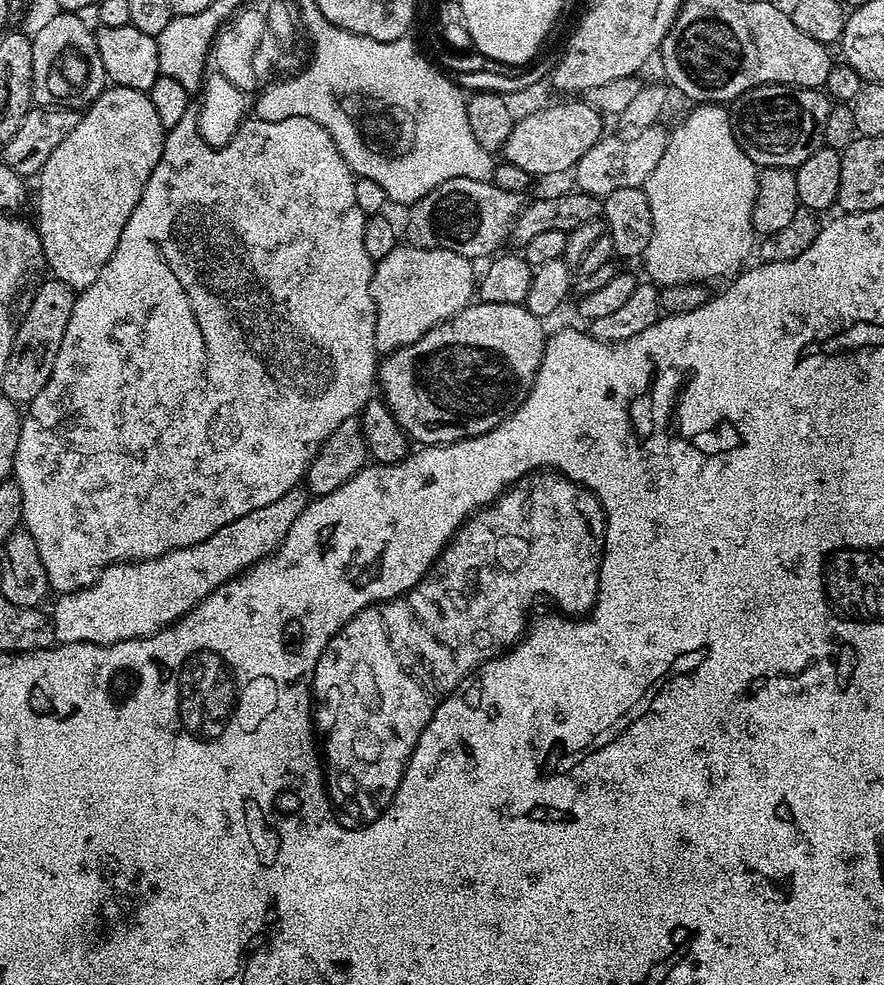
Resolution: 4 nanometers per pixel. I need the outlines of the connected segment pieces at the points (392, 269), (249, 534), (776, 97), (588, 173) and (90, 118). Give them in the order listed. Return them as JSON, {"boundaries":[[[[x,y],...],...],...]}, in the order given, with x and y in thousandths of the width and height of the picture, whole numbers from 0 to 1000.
{"boundaries":[[[[449,250],[421,273],[421,306],[425,312],[425,356],[438,359],[473,347],[491,331],[535,308],[541,276],[535,265],[499,252]]],[[[328,498],[314,506],[314,510],[296,514],[296,518],[274,522],[274,526],[260,530],[260,534],[251,534],[251,538],[219,554],[198,556],[169,569],[126,573],[101,597],[64,604],[63,614],[57,617],[63,654],[162,650],[189,638],[207,622],[224,615],[250,591],[265,588],[312,559],[313,551],[324,546],[333,526],[337,526],[348,512],[350,505],[340,499]]],[[[860,85],[827,103],[826,117],[828,119],[828,139],[839,148],[839,152],[860,171],[894,171],[899,172],[921,152],[932,146],[932,133],[939,102],[931,92],[921,89],[900,89],[897,85]]],[[[751,128],[740,130],[726,130],[714,135],[712,142],[702,146],[692,146],[691,137],[684,136],[679,142],[658,156],[658,160],[652,165],[649,178],[652,178],[650,190],[656,195],[665,195],[672,201],[689,199],[695,193],[705,191],[727,191],[730,185],[740,177],[740,169],[753,156],[757,131]]],[[[122,87],[105,106],[100,107],[88,128],[84,128],[84,132],[70,140],[61,156],[52,160],[52,169],[48,169],[43,176],[43,235],[53,275],[62,283],[75,286],[75,290],[83,294],[93,294],[102,290],[111,278],[115,278],[115,270],[124,266],[124,258],[129,258],[129,250],[133,250],[133,242],[138,242],[138,234],[143,225],[147,225],[147,217],[152,217],[152,209],[156,209],[174,169],[179,169],[179,160],[183,160],[187,133],[165,93]]]]}

